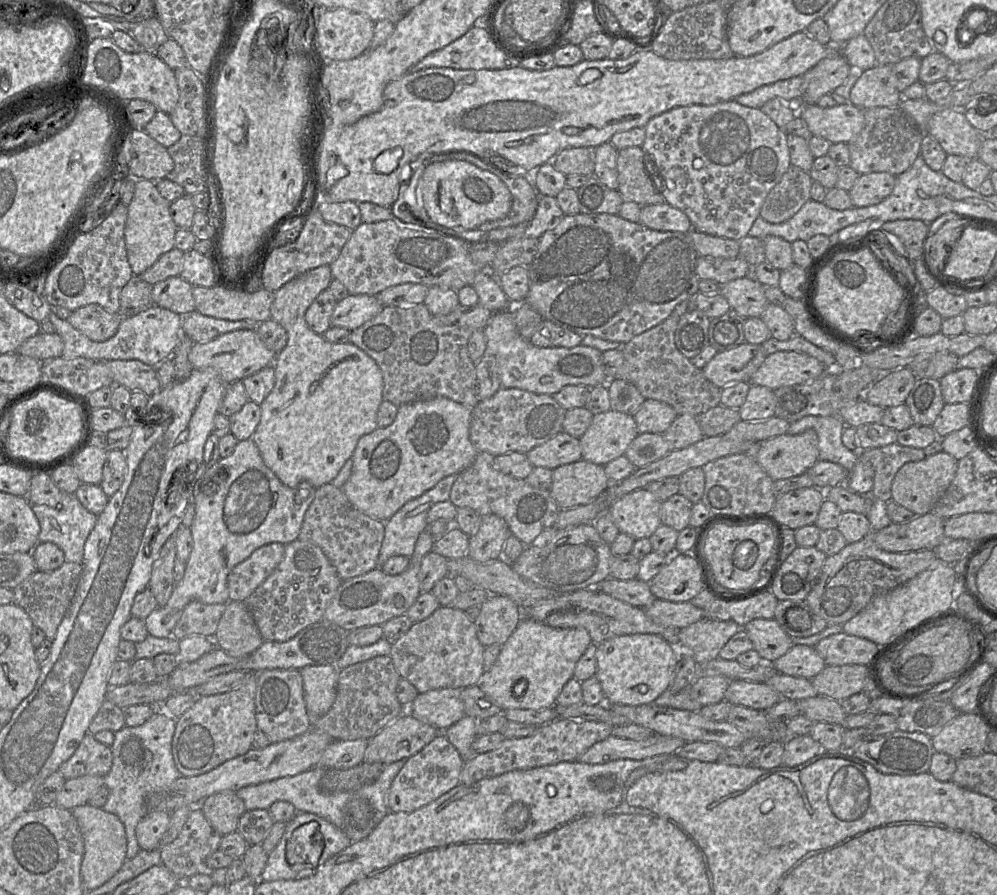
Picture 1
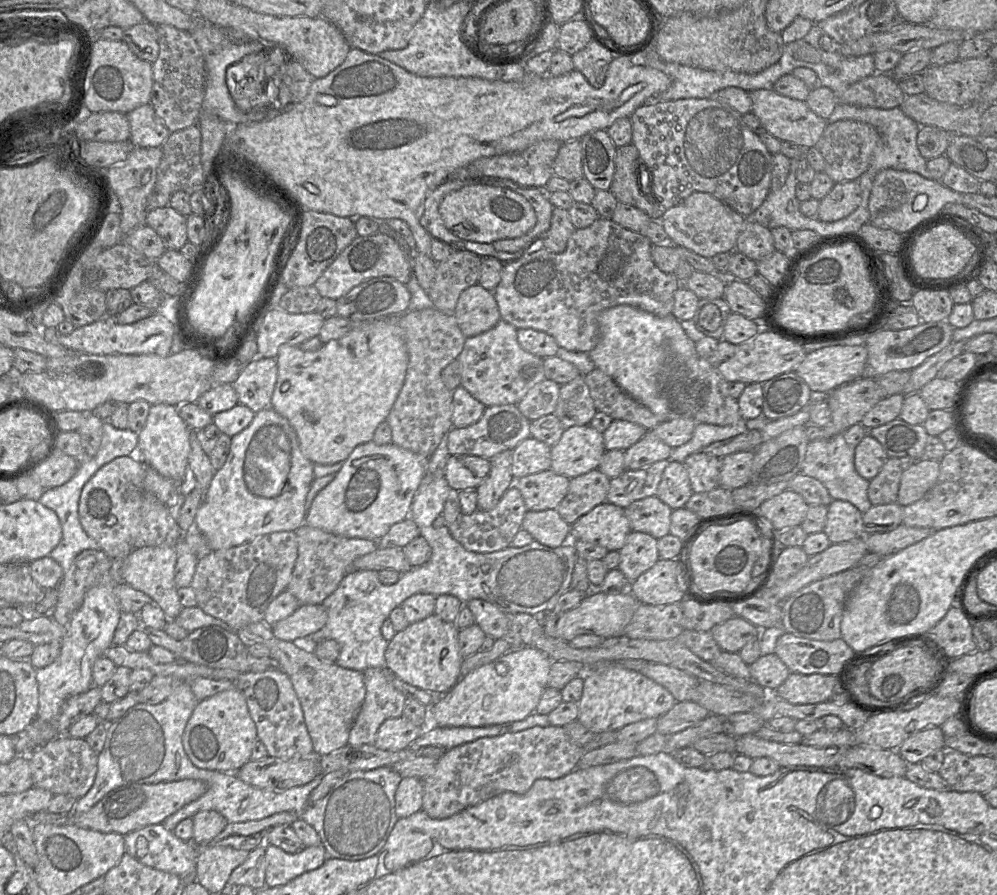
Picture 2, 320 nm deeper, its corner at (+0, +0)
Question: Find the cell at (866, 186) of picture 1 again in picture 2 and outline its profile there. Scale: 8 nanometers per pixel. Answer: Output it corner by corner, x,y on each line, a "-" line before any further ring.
858,180
835,183
820,200
816,218
825,222
837,221
856,210
861,200
862,191

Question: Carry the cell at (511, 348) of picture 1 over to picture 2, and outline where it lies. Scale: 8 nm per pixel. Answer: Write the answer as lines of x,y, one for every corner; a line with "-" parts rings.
501,319
491,329
465,340
463,350
457,357
461,366
461,386
486,407
517,404
537,383
546,379
544,358
524,350
517,339
517,328

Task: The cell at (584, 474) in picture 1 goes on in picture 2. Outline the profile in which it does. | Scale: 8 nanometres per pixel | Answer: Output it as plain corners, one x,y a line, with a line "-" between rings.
548,469
516,479
513,486
516,486
521,492
529,511
543,511
558,507
567,494
569,482
570,478

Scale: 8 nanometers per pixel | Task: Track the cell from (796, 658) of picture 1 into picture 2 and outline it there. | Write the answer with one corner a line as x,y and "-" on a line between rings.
775,654
761,655
750,666
751,680
768,693
773,693
791,674
787,666

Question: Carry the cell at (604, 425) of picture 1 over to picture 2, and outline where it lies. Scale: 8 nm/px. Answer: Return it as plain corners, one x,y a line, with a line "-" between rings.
590,424
572,426
565,429
560,440
551,446
551,470
555,473
574,478
599,467
601,459
606,452
603,435

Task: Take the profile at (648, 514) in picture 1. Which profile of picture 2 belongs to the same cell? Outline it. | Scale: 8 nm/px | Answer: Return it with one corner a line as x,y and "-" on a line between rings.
605,501
580,517
571,527
572,538
619,551
632,532
625,509

